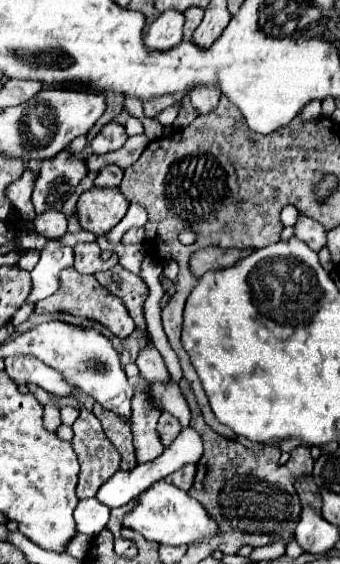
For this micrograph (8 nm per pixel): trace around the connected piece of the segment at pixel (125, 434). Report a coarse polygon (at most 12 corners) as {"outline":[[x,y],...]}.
{"outline":[[95,403],[93,413],[121,453],[121,469],[137,465],[133,435],[115,413]]}

